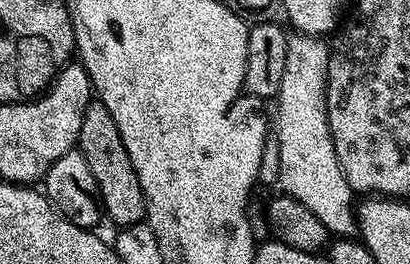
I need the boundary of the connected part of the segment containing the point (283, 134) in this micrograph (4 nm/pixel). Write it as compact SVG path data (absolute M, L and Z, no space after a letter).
M291 33L288 37L288 61L284 63L284 77L280 84L280 92L276 99L278 105L278 123L273 123L272 137L278 141L280 148L280 172L278 173L277 185L282 186L281 193L292 200L300 200L300 204L304 204L304 208L308 208L308 212L312 212L312 216L316 216L316 220L320 220L320 224L324 224L324 228L330 230L331 235L340 238L353 238L358 234L358 216L356 213L356 195L350 189L348 180L344 176L344 172L340 168L340 160L336 160L336 144L332 144L332 132L328 124L328 112L326 111L326 81L328 80L328 60L330 59L330 46L327 39L322 36L312 34Z

